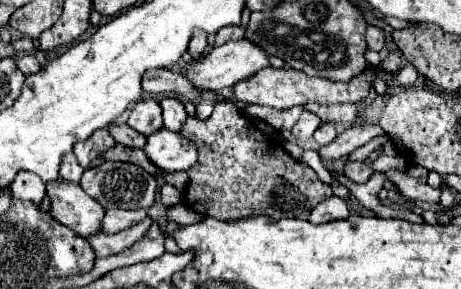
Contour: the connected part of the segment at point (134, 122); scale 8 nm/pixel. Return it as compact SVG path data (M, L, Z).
M141 100L135 104L135 108L129 114L127 124L141 132L143 136L149 136L163 128L163 118L161 118L161 108L155 100Z

